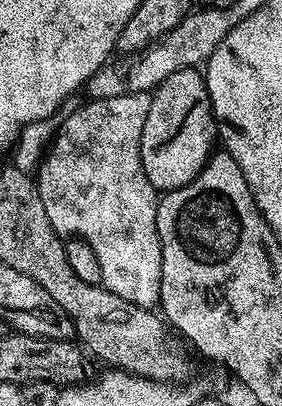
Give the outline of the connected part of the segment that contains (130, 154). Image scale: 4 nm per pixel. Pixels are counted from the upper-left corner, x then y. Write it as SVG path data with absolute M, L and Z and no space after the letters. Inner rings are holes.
M125 93L115 99L99 99L98 101L86 100L86 105L82 109L77 109L66 121L60 122L59 128L35 173L37 190L43 199L43 207L47 211L47 219L51 219L54 229L66 231L74 229L76 236L82 241L86 241L95 251L95 259L99 259L101 268L101 284L106 289L110 289L119 299L127 299L127 303L135 303L144 309L153 309L161 299L161 240L157 230L157 203L159 200L158 190L154 189L144 173L143 163L140 157L140 136L143 135L143 125L147 120L149 107L149 93Z

